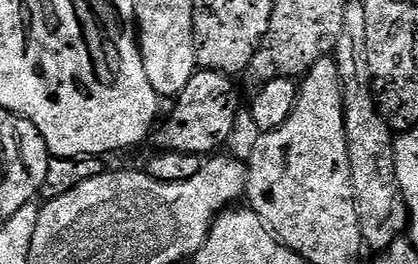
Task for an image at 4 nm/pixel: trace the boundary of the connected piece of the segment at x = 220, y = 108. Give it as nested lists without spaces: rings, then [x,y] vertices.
[[[197,68],[190,83],[186,83],[184,90],[174,99],[173,105],[176,106],[173,107],[168,122],[155,130],[154,138],[160,144],[157,146],[169,153],[197,155],[212,155],[223,150],[220,148],[231,139],[232,132],[236,129],[236,116],[240,113],[240,97],[236,94],[236,85],[232,81],[235,80],[229,74]]]

